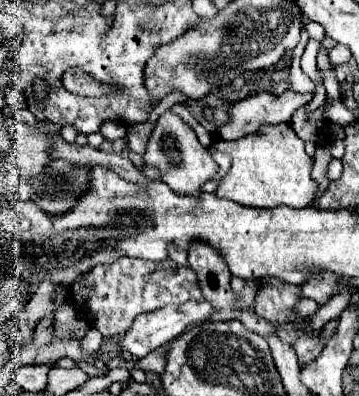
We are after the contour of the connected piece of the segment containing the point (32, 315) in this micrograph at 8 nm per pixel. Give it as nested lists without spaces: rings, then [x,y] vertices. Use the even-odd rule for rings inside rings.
[[[42,281],[36,289],[36,293],[32,295],[32,299],[24,305],[24,309],[18,313],[20,319],[26,319],[26,321],[38,321],[46,315],[50,315],[54,311],[52,307],[52,293],[58,289],[60,285],[54,285],[54,283],[48,283],[48,281]]]

